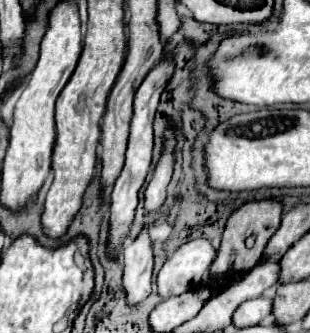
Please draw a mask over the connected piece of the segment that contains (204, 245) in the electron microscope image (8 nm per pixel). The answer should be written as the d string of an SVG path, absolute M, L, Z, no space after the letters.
M197 238L179 246L157 274L159 296L171 298L195 290L195 286L207 280L215 256L217 250L207 238Z

